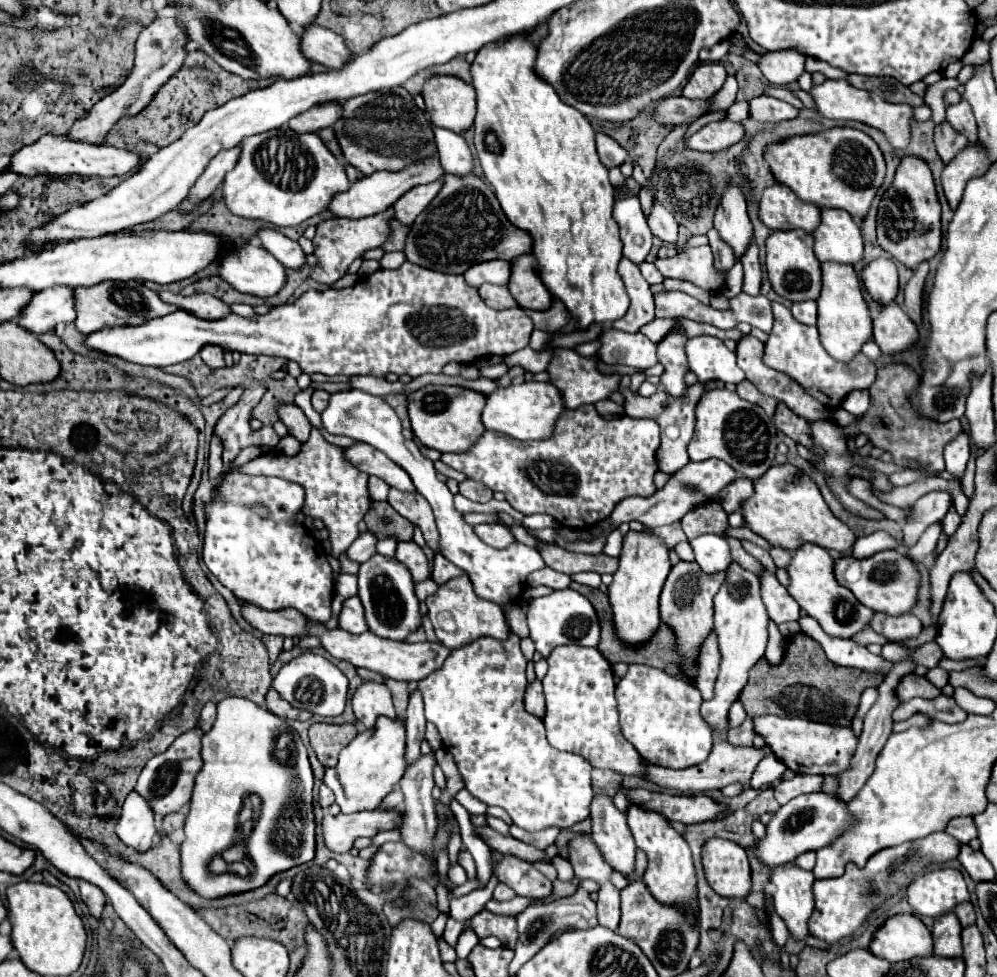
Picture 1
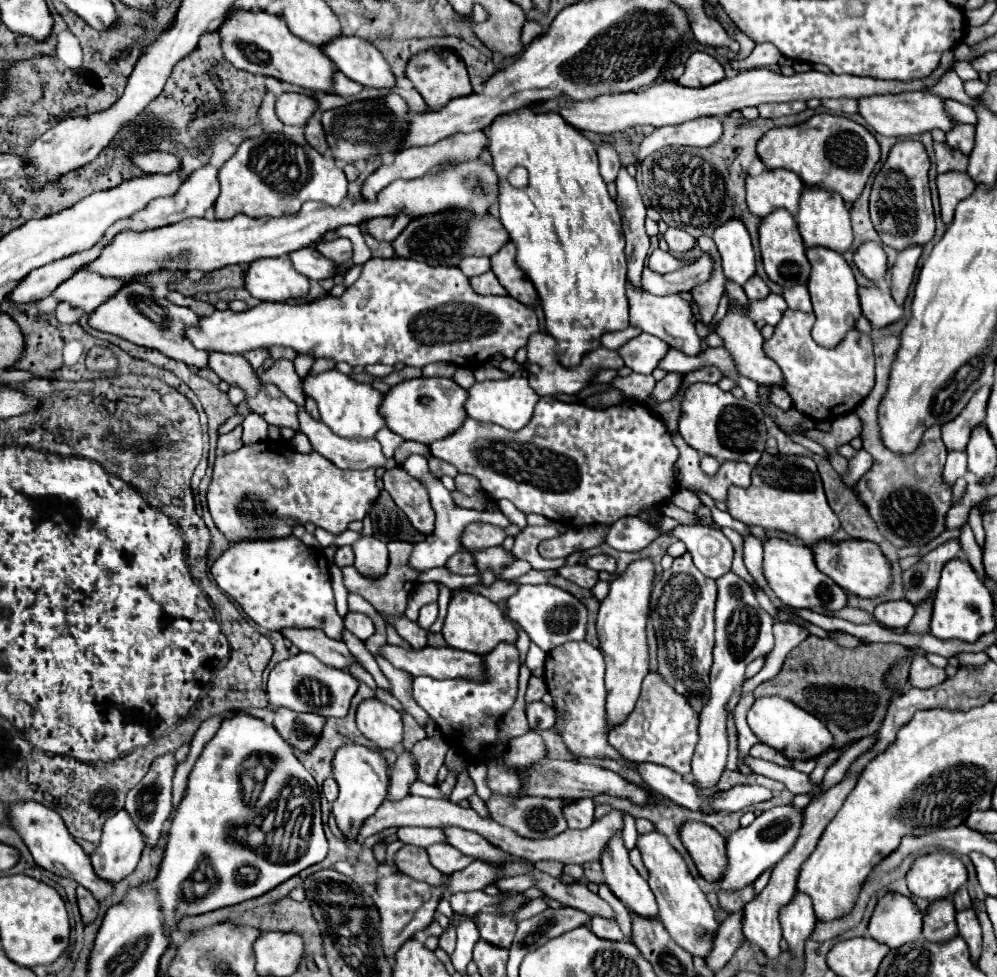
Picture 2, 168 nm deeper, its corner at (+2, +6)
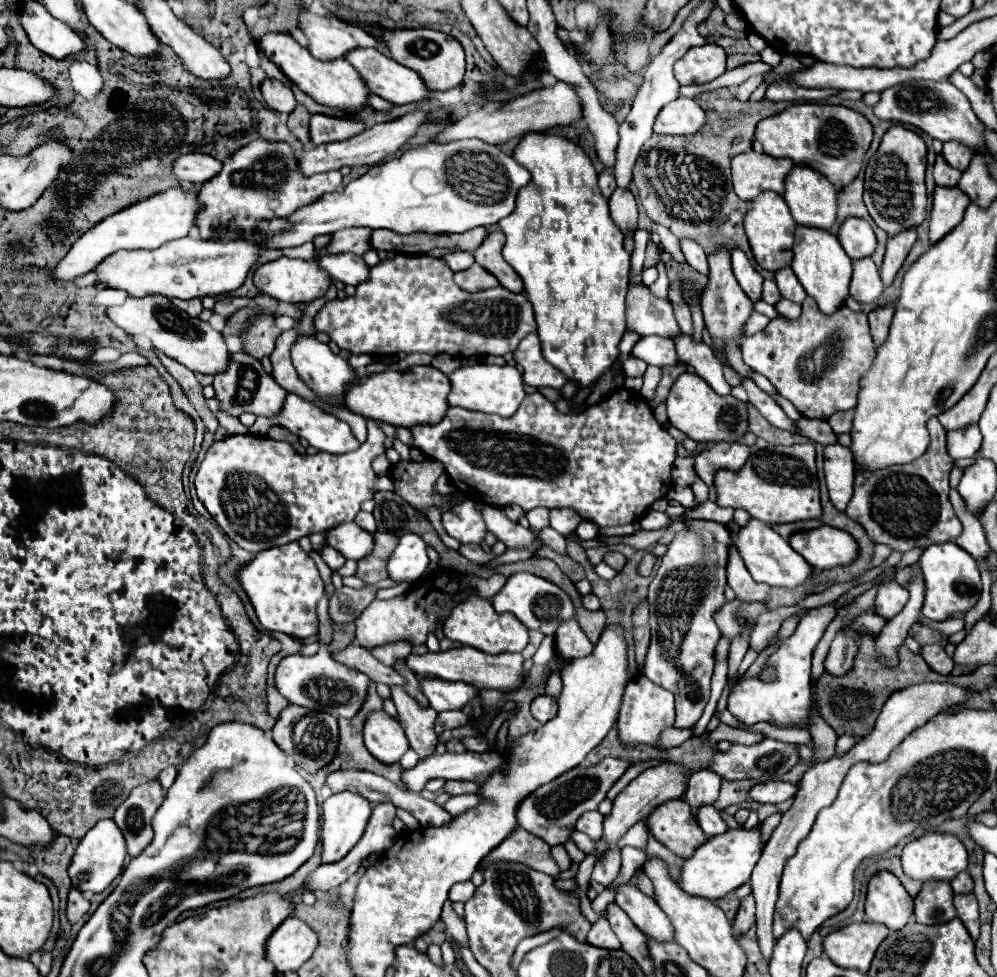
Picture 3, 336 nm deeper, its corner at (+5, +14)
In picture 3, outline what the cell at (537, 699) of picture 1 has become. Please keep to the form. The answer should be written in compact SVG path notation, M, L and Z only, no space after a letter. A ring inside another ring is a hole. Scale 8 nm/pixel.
M539 696L533 700L531 704L531 714L539 720L539 722L549 722L555 714L557 714L557 700L551 696Z

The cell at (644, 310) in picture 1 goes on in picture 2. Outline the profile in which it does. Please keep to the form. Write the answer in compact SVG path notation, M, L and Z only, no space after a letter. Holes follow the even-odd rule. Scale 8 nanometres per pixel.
M632 282L626 284L626 294L630 302L630 326L640 328L648 334L658 336L666 344L676 344L676 348L684 348L684 352L700 352L700 336L696 334L696 326L692 324L692 308L680 296L654 296L646 290L636 288Z

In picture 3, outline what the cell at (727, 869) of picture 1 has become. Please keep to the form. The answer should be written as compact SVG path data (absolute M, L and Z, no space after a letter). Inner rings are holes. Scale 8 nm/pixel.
M667 800L659 804L645 820L647 830L665 844L673 854L685 858L693 854L697 844L705 844L707 836L695 822L689 804L685 800Z

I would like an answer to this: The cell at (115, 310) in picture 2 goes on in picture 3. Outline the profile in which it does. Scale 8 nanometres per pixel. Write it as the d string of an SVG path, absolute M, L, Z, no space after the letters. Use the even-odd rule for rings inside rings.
M165 296L129 298L125 304L109 308L107 316L131 336L139 336L139 334L147 336L159 352L181 362L183 366L187 366L193 372L215 376L215 374L225 372L231 362L231 352L227 350L223 334L213 330L209 326L209 322L185 316L185 312L181 312L177 306L173 306L171 300Z

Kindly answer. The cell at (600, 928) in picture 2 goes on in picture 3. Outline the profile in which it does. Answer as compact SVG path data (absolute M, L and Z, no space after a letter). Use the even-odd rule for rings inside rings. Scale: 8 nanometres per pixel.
M599 918L591 926L589 936L587 936L587 944L595 946L595 948L605 948L605 950L619 950L621 948L615 932L611 930L611 926L609 926L609 922L605 918Z

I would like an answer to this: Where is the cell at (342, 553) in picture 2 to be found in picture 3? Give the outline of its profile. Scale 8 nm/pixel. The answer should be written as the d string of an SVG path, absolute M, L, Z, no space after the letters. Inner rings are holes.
M325 546L325 548L321 550L321 558L325 560L325 564L327 564L333 572L337 572L337 570L345 564L345 558L343 558L335 548L331 548L331 546Z

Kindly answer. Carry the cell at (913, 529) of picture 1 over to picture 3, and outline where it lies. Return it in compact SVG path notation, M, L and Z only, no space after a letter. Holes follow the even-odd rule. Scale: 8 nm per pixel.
M977 424L947 432L947 450L953 460L971 458L979 452L979 448L981 448L981 432Z

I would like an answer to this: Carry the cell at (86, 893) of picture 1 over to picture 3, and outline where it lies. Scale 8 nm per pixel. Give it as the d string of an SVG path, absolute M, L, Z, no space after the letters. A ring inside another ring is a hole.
M71 888L69 900L67 900L67 910L65 910L69 924L75 924L77 920L81 920L87 914L87 910L89 910L89 900L81 892Z

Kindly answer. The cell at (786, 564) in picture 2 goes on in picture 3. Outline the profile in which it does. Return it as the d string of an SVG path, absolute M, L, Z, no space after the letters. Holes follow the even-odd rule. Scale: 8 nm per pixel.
M751 518L733 538L735 548L739 550L749 574L753 576L755 582L763 582L769 586L785 586L785 588L795 588L803 584L807 578L811 578L811 566L797 554L793 548L787 544L785 538L781 538L769 524L759 522Z

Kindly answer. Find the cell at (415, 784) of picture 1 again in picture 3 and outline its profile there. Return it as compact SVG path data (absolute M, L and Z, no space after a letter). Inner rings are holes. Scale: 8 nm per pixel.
M517 828L509 838L505 838L497 850L493 850L483 864L487 862L495 862L495 860L507 860L507 862L521 862L529 868L535 868L539 872L549 874L553 880L559 880L559 866L555 864L555 860L551 858L551 846L535 836L529 834L523 828Z

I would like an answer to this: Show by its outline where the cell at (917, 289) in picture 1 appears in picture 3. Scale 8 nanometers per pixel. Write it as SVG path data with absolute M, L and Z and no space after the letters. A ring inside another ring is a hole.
M903 230L899 234L893 234L889 236L887 240L887 252L885 252L885 260L883 260L883 266L881 266L881 280L885 286L889 286L895 278L895 274L899 272L899 268L903 266L911 246L915 244L915 230Z

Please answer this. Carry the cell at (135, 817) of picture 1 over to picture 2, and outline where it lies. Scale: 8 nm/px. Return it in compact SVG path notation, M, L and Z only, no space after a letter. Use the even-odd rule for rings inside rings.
M120 810L104 824L102 840L90 858L96 874L116 884L136 868L142 850L144 834L136 828L128 810Z

